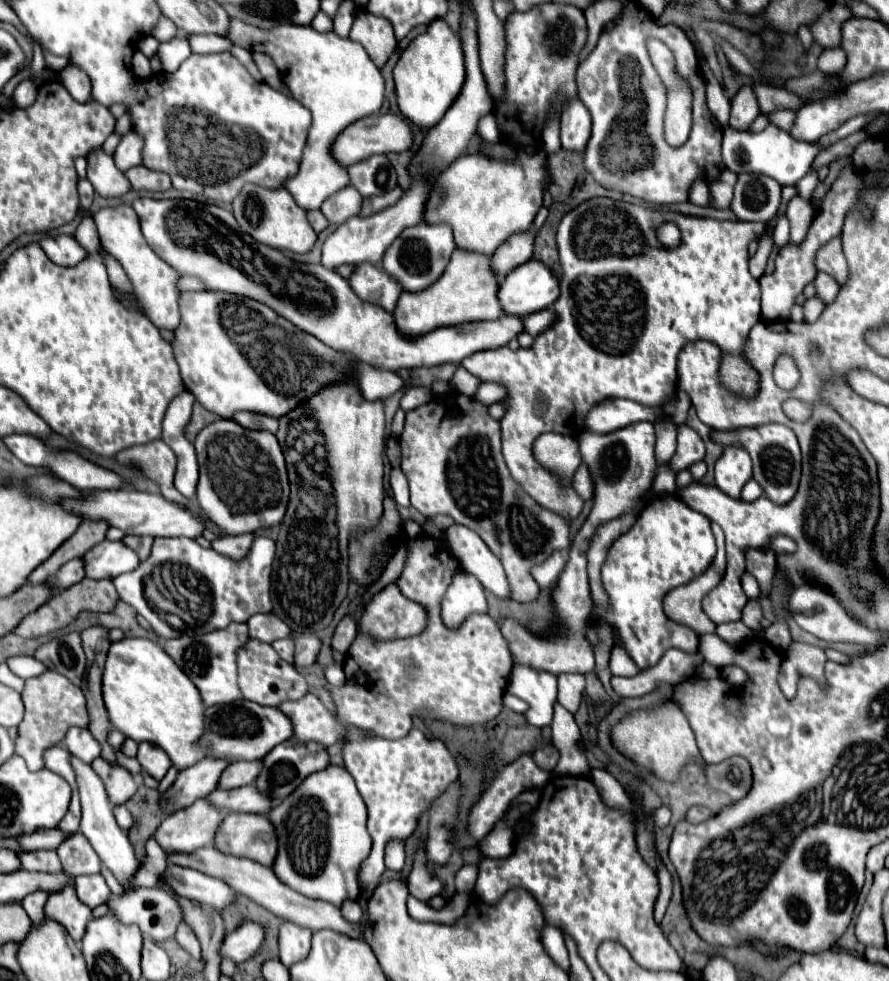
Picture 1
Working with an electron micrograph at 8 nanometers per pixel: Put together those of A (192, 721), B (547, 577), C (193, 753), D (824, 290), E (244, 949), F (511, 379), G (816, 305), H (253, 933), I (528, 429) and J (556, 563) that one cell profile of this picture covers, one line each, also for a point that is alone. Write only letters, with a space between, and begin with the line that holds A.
A C
B J
D
E H
F I
G

